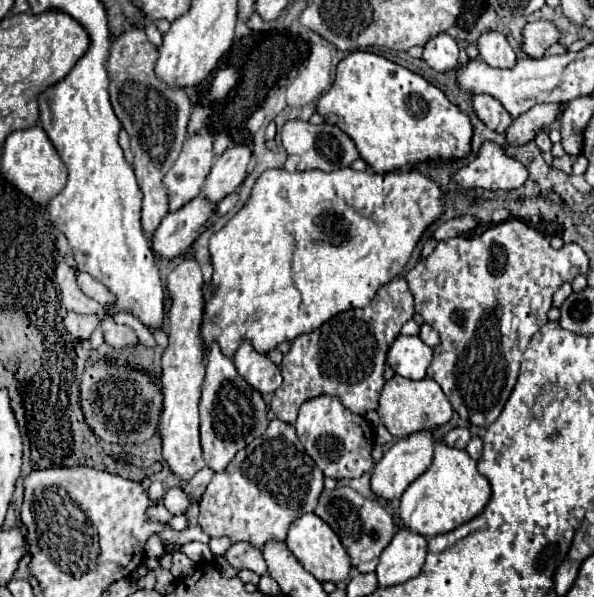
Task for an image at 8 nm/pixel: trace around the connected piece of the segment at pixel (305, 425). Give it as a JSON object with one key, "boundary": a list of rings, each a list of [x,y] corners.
{"boundary":[[[320,395],[316,399],[306,401],[300,407],[296,433],[306,453],[314,459],[314,463],[322,469],[326,477],[344,479],[344,477],[360,477],[370,473],[374,467],[372,445],[374,445],[374,429],[360,415],[348,411],[340,399],[330,395]]]}

